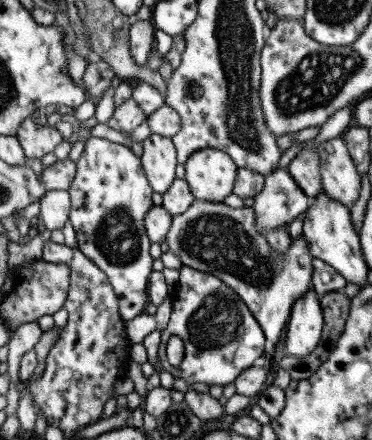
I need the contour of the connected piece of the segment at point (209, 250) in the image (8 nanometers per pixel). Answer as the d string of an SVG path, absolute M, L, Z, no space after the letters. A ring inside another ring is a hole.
M194 200L185 212L170 217L170 227L163 240L163 249L178 256L180 265L188 266L205 274L211 274L224 282L246 305L264 336L264 354L275 350L275 342L283 337L291 306L310 288L312 256L306 247L306 238L300 234L290 242L283 254L277 254L265 240L263 233L254 227L254 212L247 207L231 208L223 203Z

